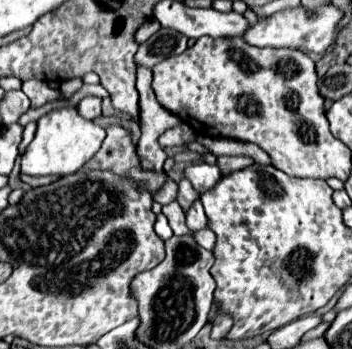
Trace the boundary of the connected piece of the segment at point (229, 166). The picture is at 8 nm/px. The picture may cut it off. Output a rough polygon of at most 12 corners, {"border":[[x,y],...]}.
{"border":[[221,156],[217,166],[227,176],[253,160],[247,156]]}

